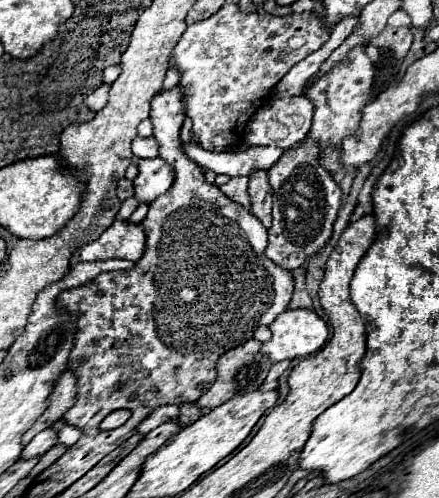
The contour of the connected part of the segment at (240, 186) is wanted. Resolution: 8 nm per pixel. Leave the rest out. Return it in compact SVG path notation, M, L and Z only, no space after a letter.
M235 176L227 184L221 186L223 194L227 194L233 202L241 204L245 210L251 210L251 200L247 192L247 176Z

